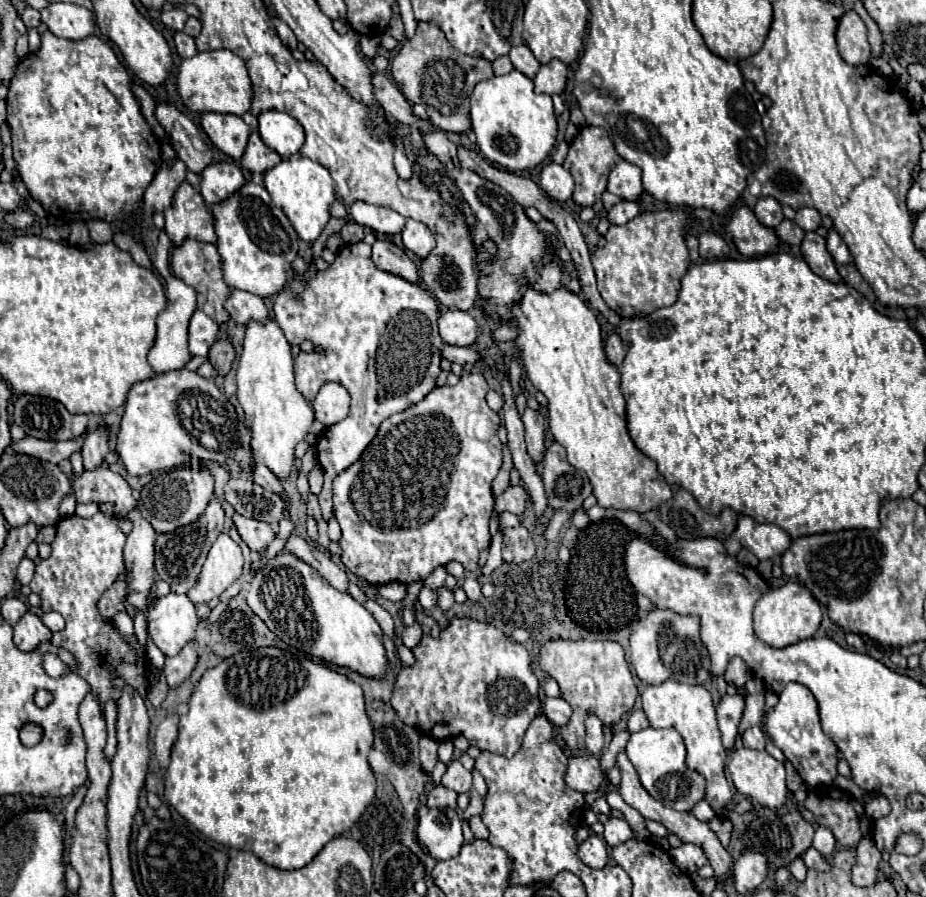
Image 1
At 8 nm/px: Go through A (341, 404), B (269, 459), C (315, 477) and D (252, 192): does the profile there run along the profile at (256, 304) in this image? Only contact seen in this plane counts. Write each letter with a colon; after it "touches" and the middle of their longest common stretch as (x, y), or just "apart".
A: apart
B: touches (259, 322)
C: apart
D: touches (248, 292)

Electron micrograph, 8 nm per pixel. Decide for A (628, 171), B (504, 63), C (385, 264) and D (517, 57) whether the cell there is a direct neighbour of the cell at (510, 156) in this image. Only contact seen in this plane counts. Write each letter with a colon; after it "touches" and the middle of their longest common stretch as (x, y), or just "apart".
A: apart
B: touches (503, 74)
C: apart
D: touches (522, 73)

